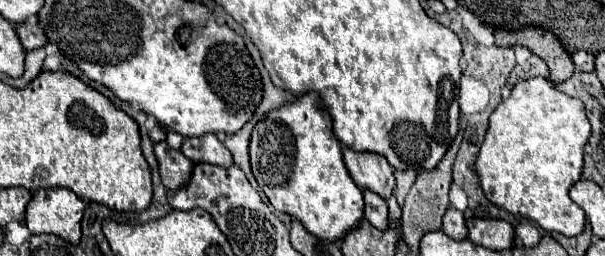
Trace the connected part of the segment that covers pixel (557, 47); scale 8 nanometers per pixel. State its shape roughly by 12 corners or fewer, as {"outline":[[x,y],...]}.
{"outline":[[529,26],[497,30],[495,44],[529,48],[549,66],[555,84],[575,70],[571,56],[549,30]]}

